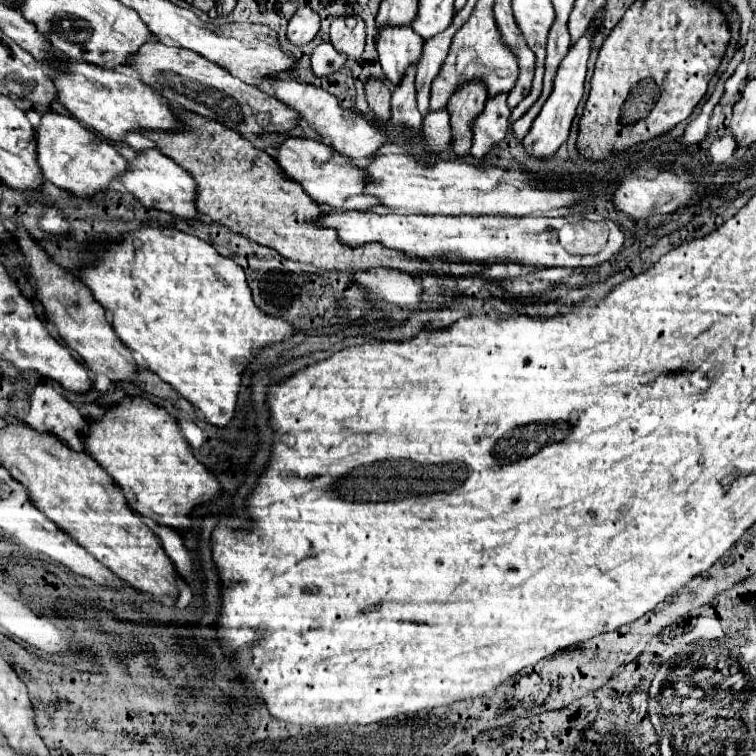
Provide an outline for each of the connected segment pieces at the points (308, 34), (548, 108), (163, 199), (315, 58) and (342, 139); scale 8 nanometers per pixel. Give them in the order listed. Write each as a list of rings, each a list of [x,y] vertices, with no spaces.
[[[301,7],[295,11],[287,25],[287,39],[293,45],[307,45],[319,31],[319,15],[309,9]]]
[[[591,31],[589,35],[585,35],[583,39],[579,39],[567,53],[567,57],[561,61],[559,71],[555,75],[555,85],[553,91],[549,95],[549,99],[545,101],[541,113],[537,115],[537,119],[533,121],[531,131],[525,135],[523,139],[523,147],[529,155],[537,157],[537,159],[545,159],[545,157],[553,157],[557,153],[557,149],[567,141],[569,137],[569,129],[571,123],[575,119],[575,111],[577,105],[583,97],[583,83],[585,83],[585,73],[587,73],[587,59],[589,59],[589,49],[591,49]]]
[[[157,149],[137,151],[135,159],[129,161],[127,169],[123,173],[119,173],[119,181],[145,207],[161,209],[161,211],[179,215],[183,219],[193,219],[197,215],[197,209],[195,209],[195,181],[189,177],[189,173],[185,169],[181,169],[175,161],[171,161],[169,157],[165,157]]]
[[[329,41],[319,43],[319,45],[313,49],[311,67],[313,67],[313,73],[315,73],[317,77],[331,75],[331,73],[339,71],[345,63],[347,63],[347,57],[341,55],[341,53],[337,53]]]
[[[265,77],[265,83],[271,85],[275,97],[281,103],[285,103],[293,111],[297,111],[301,115],[301,119],[305,123],[309,123],[309,127],[317,135],[321,135],[323,139],[329,139],[331,147],[341,155],[347,155],[351,159],[367,159],[367,157],[373,157],[377,153],[377,149],[389,141],[381,127],[377,129],[377,125],[367,121],[363,115],[355,115],[349,109],[343,109],[337,103],[337,99],[323,87],[301,83],[295,79],[281,79],[281,77]]]

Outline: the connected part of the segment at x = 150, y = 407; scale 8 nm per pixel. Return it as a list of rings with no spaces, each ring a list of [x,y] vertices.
[[[123,397],[101,419],[87,419],[83,447],[121,485],[131,509],[159,525],[189,529],[191,509],[221,493],[219,481],[197,461],[177,421],[147,399]]]

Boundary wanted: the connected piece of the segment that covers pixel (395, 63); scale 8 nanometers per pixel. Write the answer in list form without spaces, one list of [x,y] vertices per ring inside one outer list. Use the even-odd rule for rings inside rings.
[[[387,27],[383,31],[377,31],[375,43],[383,73],[387,81],[397,87],[401,83],[401,77],[405,75],[405,69],[421,59],[425,39],[417,37],[411,27]]]

